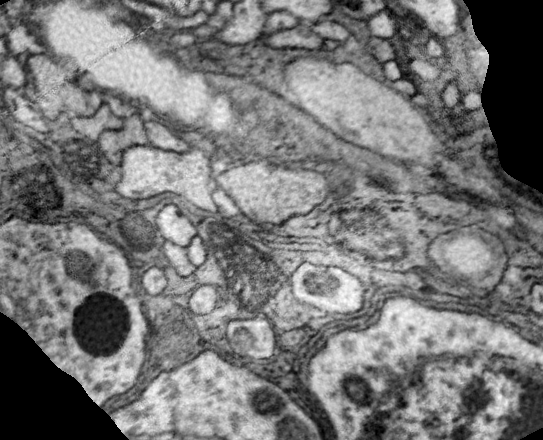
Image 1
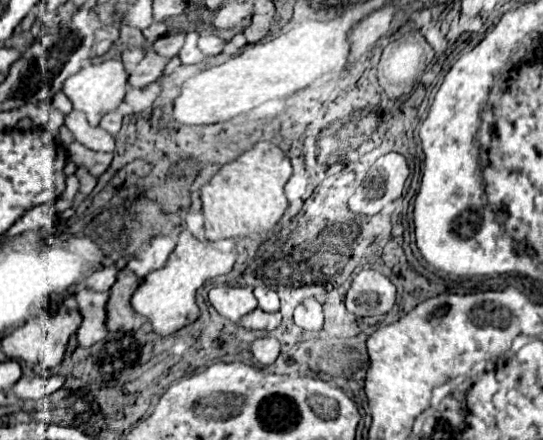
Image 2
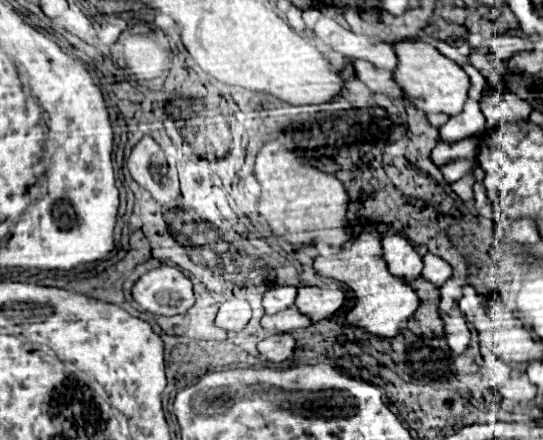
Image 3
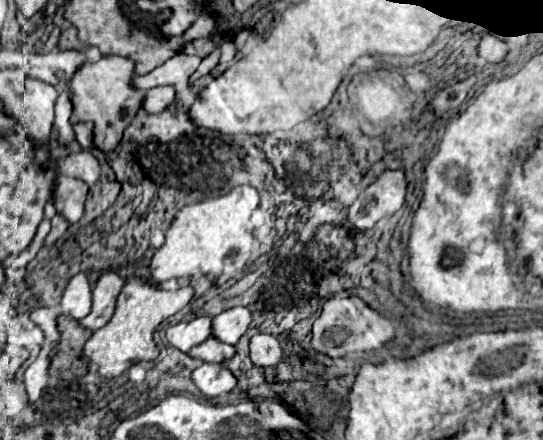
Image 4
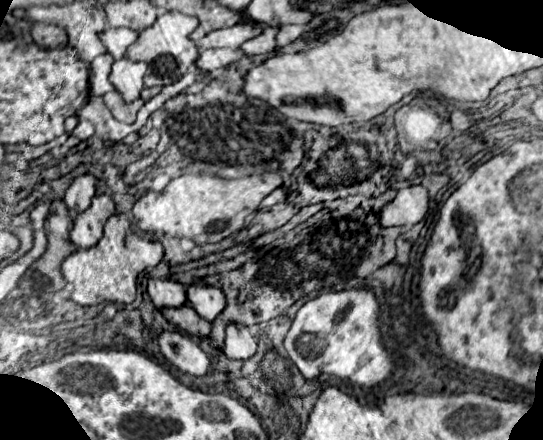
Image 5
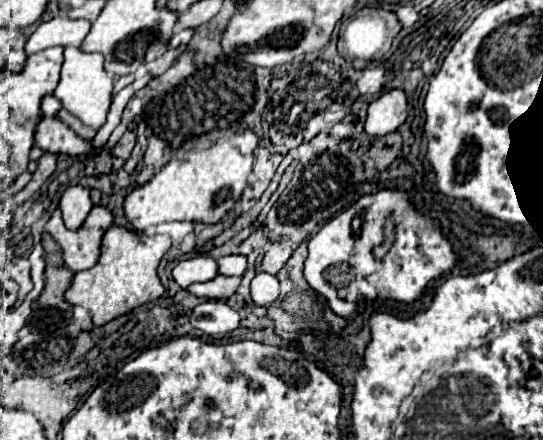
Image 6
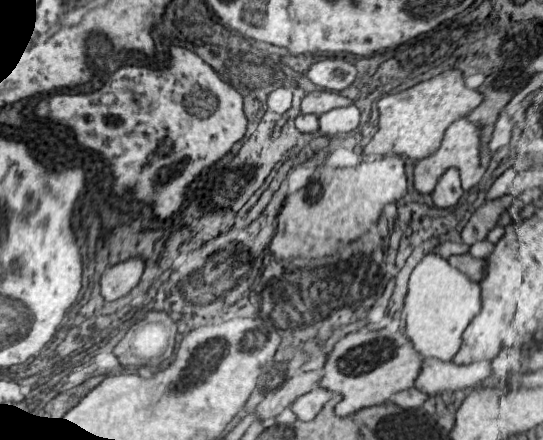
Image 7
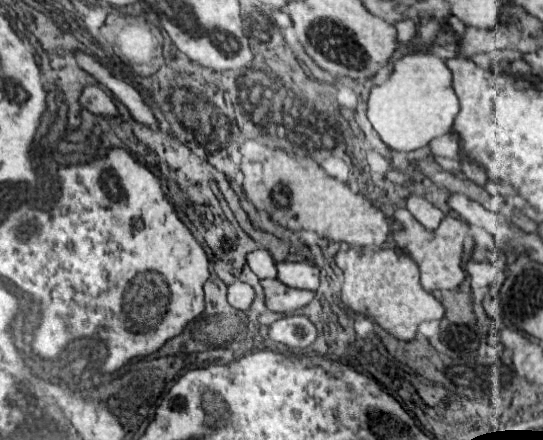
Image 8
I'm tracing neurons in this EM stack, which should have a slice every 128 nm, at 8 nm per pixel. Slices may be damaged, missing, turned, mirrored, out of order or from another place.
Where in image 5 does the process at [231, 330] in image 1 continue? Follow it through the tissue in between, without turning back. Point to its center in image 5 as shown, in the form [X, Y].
[343, 334]

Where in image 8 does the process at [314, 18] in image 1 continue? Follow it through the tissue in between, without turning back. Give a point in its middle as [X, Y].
[334, 30]

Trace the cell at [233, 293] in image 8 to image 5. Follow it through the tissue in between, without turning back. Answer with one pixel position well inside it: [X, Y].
[241, 345]

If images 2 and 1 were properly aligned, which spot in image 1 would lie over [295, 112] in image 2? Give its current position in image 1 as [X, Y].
[371, 178]

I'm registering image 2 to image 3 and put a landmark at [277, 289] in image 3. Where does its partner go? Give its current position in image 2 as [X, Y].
[269, 284]

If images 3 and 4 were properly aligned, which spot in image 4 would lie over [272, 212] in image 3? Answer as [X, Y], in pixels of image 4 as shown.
[239, 246]

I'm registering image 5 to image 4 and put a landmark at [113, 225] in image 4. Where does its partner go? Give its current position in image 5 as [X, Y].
[119, 158]

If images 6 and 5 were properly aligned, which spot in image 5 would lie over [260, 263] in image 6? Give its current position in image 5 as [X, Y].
[237, 306]

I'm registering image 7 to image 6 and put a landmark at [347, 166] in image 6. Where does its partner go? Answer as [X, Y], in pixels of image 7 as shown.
[190, 205]

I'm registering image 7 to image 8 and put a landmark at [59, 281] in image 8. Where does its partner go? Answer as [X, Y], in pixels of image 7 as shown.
[102, 98]

